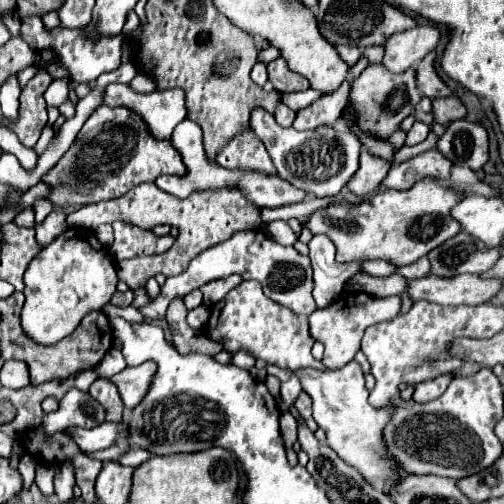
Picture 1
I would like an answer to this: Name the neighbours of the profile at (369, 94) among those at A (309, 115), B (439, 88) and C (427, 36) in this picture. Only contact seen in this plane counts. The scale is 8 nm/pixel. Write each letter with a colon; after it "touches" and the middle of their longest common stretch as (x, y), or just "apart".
A: touches (349, 92)
B: touches (416, 82)
C: touches (395, 72)

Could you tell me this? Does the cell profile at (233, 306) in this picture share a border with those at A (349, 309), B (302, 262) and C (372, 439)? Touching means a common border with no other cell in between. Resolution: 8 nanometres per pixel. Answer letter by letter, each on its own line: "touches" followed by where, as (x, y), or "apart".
A: touches (309, 330)
B: touches (274, 299)
C: touches (282, 367)

